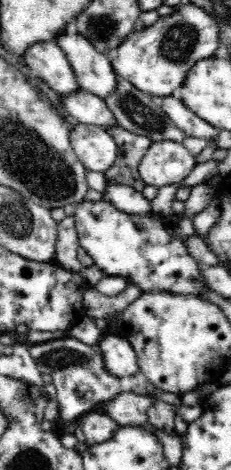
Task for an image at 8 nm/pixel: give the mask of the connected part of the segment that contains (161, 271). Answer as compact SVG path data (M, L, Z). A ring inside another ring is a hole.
M208 182L192 187L189 198L184 202L183 214L179 217L180 228L176 236L171 236L164 223L159 223L152 215L133 216L104 199L98 202L83 200L76 204L73 215L79 245L102 272L128 277L142 292L160 289L171 293L195 293L205 298L206 282L199 270L202 264L189 256L183 241L195 233L193 219L210 205L214 196L215 188Z

